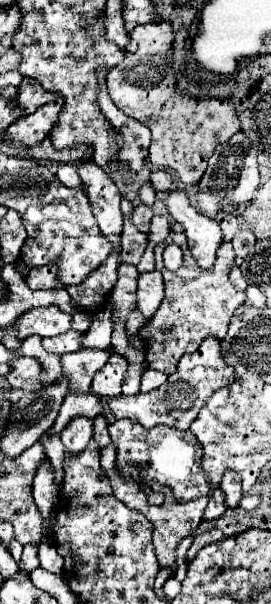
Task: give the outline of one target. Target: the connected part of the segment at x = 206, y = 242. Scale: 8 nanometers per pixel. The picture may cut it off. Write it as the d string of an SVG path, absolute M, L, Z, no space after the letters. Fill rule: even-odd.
M180 189L170 191L164 203L168 213L184 227L184 233L188 237L188 247L196 263L202 269L210 269L216 261L218 247L224 243L220 225L210 217L206 217L196 205L192 205L192 201Z

